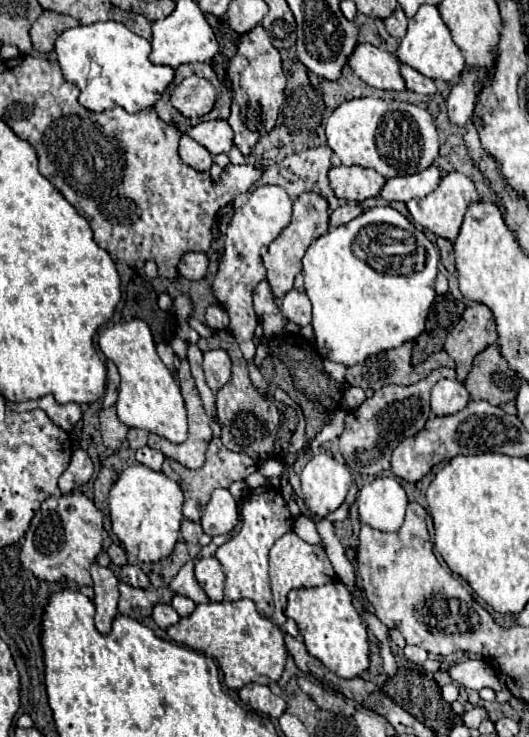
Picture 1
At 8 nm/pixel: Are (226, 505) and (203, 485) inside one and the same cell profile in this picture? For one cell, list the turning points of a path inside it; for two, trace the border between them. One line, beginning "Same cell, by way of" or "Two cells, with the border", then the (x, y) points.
Two cells, with the border (200, 522), (201, 515), (213, 491), (220, 489)

